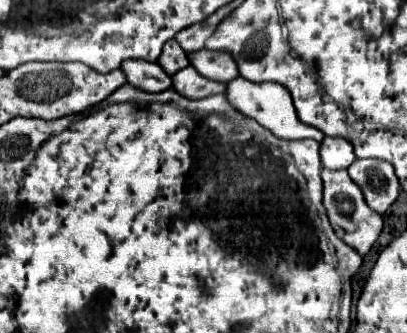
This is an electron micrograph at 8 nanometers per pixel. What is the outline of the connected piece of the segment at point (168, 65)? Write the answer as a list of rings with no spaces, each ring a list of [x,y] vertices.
[[[169,40],[169,42],[163,46],[163,52],[161,52],[157,64],[159,64],[167,74],[173,76],[173,74],[179,72],[181,68],[189,66],[189,58],[187,58],[187,54],[183,52],[183,48],[177,46],[175,40]]]

